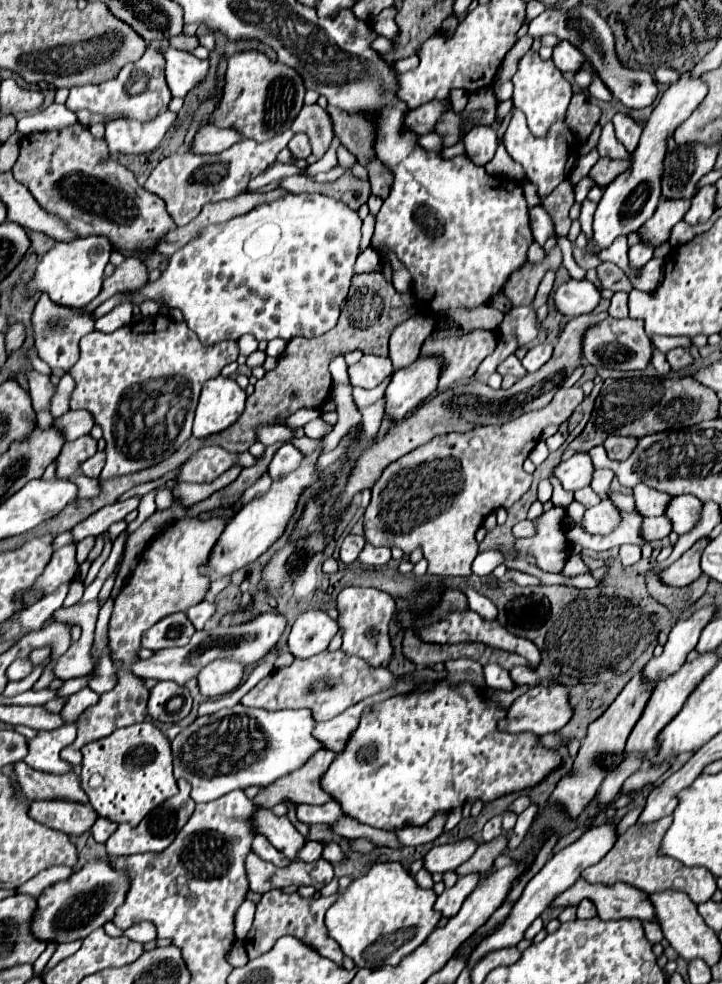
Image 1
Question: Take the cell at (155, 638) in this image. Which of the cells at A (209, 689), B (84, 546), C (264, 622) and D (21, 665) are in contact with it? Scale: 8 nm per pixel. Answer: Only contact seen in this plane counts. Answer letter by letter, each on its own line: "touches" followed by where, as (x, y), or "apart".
A: apart
B: apart
C: touches (175, 646)
D: apart

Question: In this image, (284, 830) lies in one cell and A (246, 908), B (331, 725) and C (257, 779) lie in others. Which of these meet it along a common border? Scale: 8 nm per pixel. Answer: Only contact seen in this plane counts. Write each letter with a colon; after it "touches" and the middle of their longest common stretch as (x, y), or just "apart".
A: apart
B: apart
C: apart

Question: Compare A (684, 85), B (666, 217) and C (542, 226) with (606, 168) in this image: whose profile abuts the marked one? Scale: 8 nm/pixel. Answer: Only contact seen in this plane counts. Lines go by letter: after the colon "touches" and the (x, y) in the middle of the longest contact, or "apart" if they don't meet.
A: touches (620, 174)
B: apart
C: apart

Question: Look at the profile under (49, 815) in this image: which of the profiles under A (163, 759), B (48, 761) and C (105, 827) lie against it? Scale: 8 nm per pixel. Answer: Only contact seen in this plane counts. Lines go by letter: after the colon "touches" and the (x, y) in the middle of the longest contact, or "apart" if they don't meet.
A: touches (94, 809)
B: apart
C: touches (93, 824)

